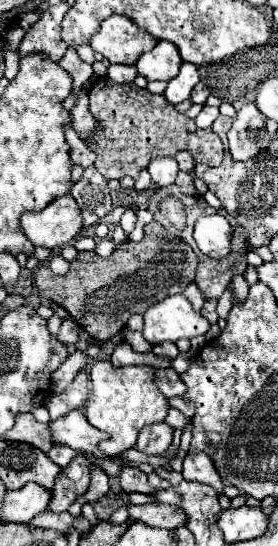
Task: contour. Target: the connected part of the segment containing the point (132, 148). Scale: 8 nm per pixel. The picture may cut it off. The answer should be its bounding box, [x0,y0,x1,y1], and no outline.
[90,77,224,179]

